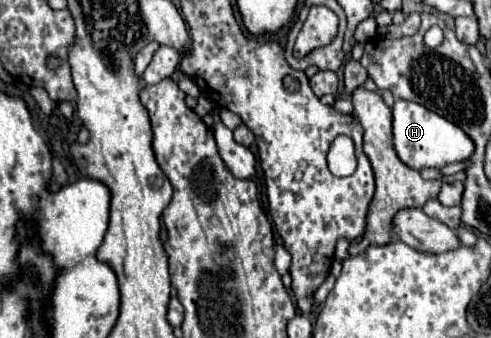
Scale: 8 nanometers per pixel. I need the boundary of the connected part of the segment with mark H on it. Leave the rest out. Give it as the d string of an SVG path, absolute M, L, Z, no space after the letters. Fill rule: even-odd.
M398 99L392 107L392 115L394 115L394 149L400 161L416 171L428 167L442 169L444 165L468 159L474 153L474 141L470 141L470 137L466 137L466 133L458 129L458 125L446 121L444 117L436 115L434 111L428 111L426 107L414 101Z

